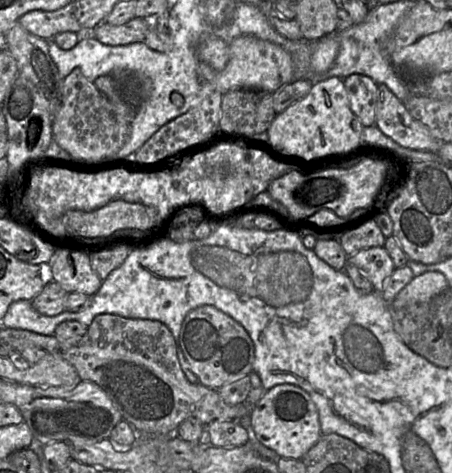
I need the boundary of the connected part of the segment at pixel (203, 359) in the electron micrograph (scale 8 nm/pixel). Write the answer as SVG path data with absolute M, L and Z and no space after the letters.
M202 305L187 314L181 326L180 348L200 384L214 390L253 372L255 348L248 332L232 317L211 305Z

